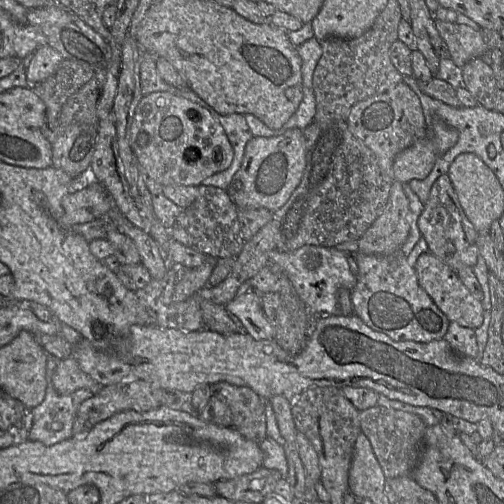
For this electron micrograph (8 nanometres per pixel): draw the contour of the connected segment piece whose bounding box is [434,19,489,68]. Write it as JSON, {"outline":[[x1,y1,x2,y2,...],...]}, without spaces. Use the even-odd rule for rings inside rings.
{"outline":[[434,19,434,24,448,48,449,57,460,68,489,51,479,27,438,19]]}

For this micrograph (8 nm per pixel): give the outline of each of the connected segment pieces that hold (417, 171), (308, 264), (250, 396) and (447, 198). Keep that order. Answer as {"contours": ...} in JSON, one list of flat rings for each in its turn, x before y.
{"contours":[[[434,120,427,128,427,136,396,155,393,163,395,180,405,184,413,179,425,179,433,169,437,158,451,149,458,140,458,131,442,120]],[[305,245,291,252,281,252,275,248,270,252,270,262,277,263,284,271,309,313,333,315,339,311,338,291,341,288,352,291,357,283,357,277,350,270,348,254,335,247,315,245]],[[228,382,211,385,214,396,222,399,232,412,233,427,246,439,258,444,267,434,266,401,246,386,235,386]],[[447,174,441,175,432,185,429,198,418,218,418,228,428,244,429,252,441,259,456,273,463,267,473,268,477,263,478,232,464,213]]]}

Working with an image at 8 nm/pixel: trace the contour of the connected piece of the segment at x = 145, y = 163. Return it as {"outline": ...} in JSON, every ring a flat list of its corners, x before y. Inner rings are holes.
{"outline":[[168,92,141,98,130,128,129,144,142,170,163,186,200,186,204,179,228,169,234,159,224,128,211,112]]}

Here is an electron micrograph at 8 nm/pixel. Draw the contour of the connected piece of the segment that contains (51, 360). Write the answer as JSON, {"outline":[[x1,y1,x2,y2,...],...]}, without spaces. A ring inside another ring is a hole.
{"outline":[[47,356,46,394,43,401,31,409,33,424,29,439,47,446,72,437,79,406,94,395,86,388,78,389,68,395,58,394,52,383,52,375,57,361,55,357]]}

